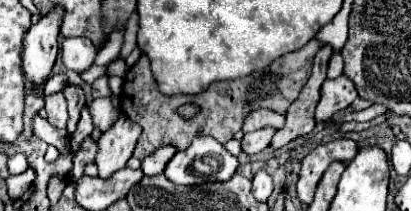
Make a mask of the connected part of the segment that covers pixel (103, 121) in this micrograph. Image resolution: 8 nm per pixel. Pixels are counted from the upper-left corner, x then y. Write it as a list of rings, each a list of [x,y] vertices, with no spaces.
[[[98,98],[98,100],[94,100],[88,106],[88,110],[90,110],[90,116],[92,116],[94,128],[98,128],[100,132],[106,132],[108,126],[112,126],[118,120],[118,116],[120,116],[120,112],[112,106],[110,98]]]

